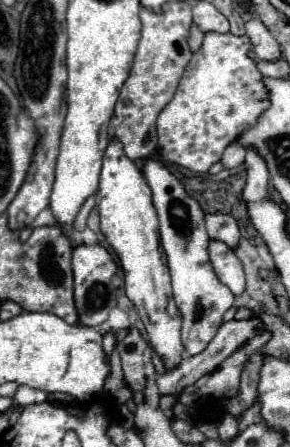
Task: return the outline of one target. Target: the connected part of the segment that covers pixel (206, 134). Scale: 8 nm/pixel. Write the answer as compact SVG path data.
M206 33L204 35L204 43L200 47L200 51L196 51L188 63L188 67L184 69L178 89L172 97L172 101L160 111L158 119L156 119L156 127L158 127L158 155L162 161L178 165L178 167L186 167L194 173L206 173L210 169L210 165L214 165L216 161L220 161L224 149L238 141L238 137L256 125L256 121L260 119L260 115L270 107L270 99L268 99L268 89L264 85L264 75L258 71L256 61L248 55L252 49L250 39L246 35L222 35L222 33Z

